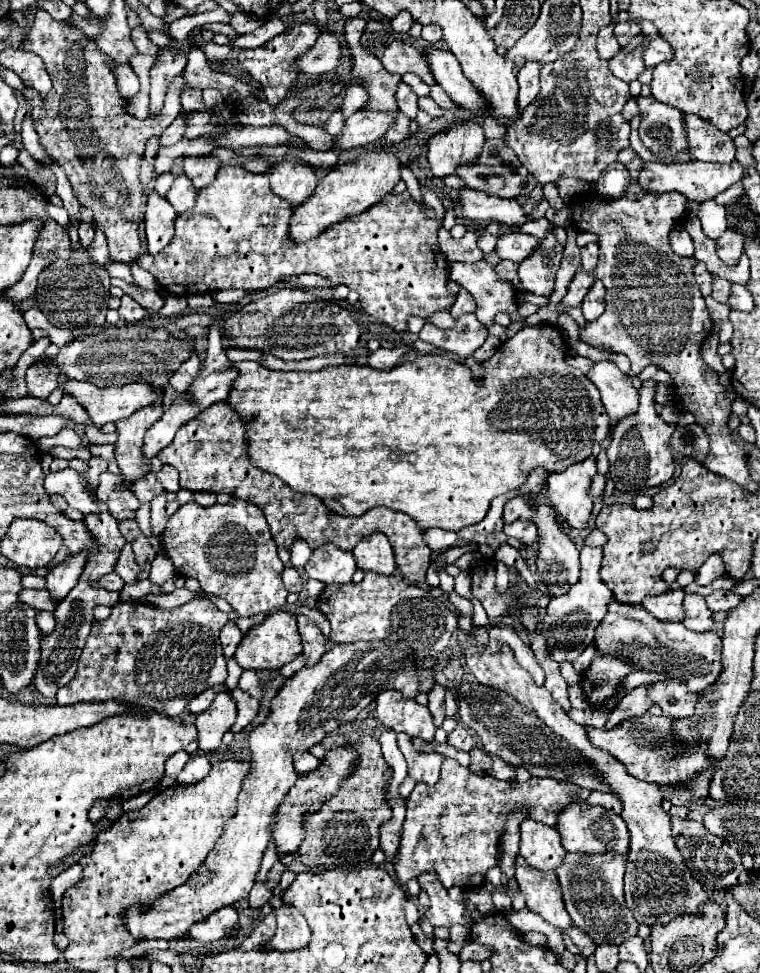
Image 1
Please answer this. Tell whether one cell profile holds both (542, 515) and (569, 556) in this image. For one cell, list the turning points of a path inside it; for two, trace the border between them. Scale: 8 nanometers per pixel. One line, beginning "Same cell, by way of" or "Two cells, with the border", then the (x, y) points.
Same cell, by way of (555, 546)

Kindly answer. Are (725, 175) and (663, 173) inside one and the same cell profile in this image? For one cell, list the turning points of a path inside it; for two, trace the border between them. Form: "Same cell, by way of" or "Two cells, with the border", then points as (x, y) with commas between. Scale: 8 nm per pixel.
Same cell, by way of (688, 179), (675, 181)

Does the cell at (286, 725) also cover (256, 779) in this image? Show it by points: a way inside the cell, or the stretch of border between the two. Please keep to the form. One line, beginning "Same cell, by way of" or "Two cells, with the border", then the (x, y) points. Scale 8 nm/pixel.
Same cell, by way of (270, 751)

